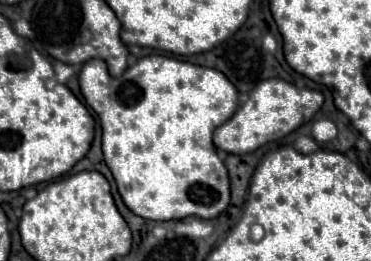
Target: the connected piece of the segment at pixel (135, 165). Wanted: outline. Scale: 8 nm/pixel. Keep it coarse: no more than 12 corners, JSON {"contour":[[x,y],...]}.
{"contour":[[165,55],[79,83],[125,205],[227,209],[213,131],[239,93]]}

